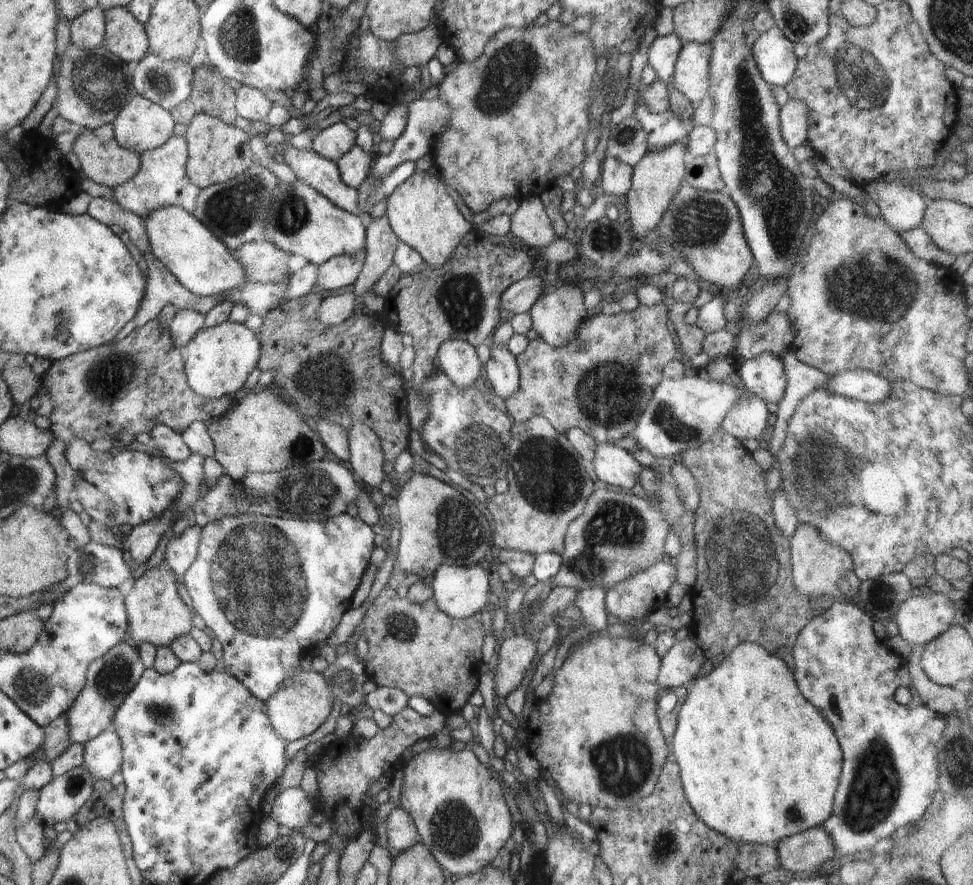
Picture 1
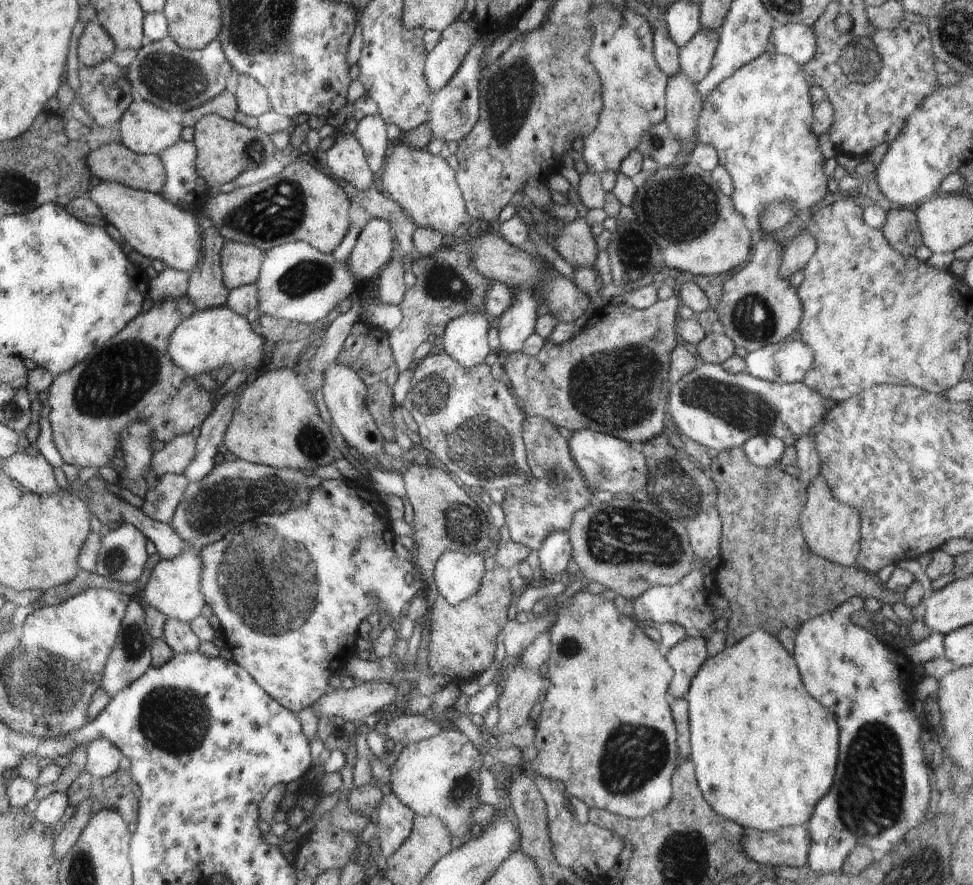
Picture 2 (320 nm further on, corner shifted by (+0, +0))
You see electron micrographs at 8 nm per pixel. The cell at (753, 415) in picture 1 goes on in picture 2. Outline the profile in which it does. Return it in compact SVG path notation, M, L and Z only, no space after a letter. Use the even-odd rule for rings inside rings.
M756 435L749 438L742 448L753 465L767 469L779 462L786 446L778 437Z

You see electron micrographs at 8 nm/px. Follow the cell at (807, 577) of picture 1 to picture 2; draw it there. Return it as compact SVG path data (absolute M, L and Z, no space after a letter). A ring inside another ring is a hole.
M820 474L807 484L806 489L807 501L800 513L799 523L810 550L833 563L845 567L856 566L861 539L858 509L837 501L826 479Z

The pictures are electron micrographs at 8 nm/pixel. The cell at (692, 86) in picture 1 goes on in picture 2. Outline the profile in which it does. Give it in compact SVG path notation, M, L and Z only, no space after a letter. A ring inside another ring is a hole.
M700 28L692 40L679 47L680 70L695 84L708 74L718 41L718 31Z

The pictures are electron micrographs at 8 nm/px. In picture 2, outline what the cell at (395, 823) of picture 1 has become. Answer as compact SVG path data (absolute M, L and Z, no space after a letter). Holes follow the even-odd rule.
M394 793L381 795L374 822L381 851L386 858L410 836L415 815Z

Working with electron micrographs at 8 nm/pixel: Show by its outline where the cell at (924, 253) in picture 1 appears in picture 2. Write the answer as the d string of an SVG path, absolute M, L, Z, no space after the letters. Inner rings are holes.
M892 206L880 229L886 240L904 256L914 255L916 249L923 244L917 216L912 209Z

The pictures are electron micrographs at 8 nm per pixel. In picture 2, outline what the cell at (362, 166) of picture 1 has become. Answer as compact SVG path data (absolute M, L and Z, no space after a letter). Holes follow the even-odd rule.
M377 112L373 115L364 115L356 131L353 132L363 148L371 171L376 176L382 171L382 166L391 148L390 140L386 135L386 125L380 113Z

